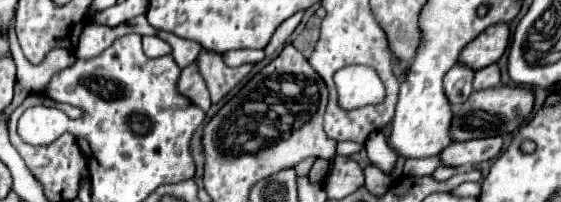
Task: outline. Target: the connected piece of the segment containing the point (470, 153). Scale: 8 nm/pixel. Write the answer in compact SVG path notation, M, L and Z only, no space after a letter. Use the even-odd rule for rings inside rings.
M482 138L482 140L468 140L468 142L452 142L440 154L446 166L466 166L466 164L480 164L484 160L492 160L502 150L502 138Z

